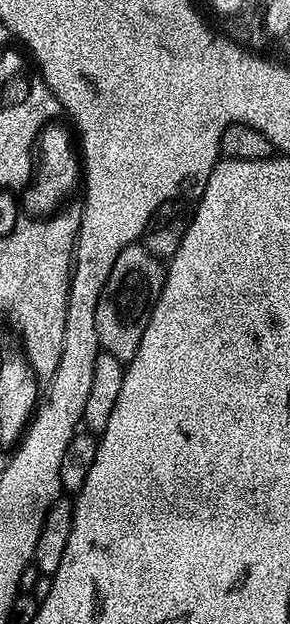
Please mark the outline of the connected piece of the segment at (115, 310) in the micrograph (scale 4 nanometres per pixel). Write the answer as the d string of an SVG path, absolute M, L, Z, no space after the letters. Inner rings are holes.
M134 243L119 251L119 259L115 259L115 267L111 267L111 275L107 275L107 283L99 295L99 307L95 307L95 331L104 352L115 355L123 363L135 359L153 304L163 291L165 270L162 258L148 253L144 244Z

